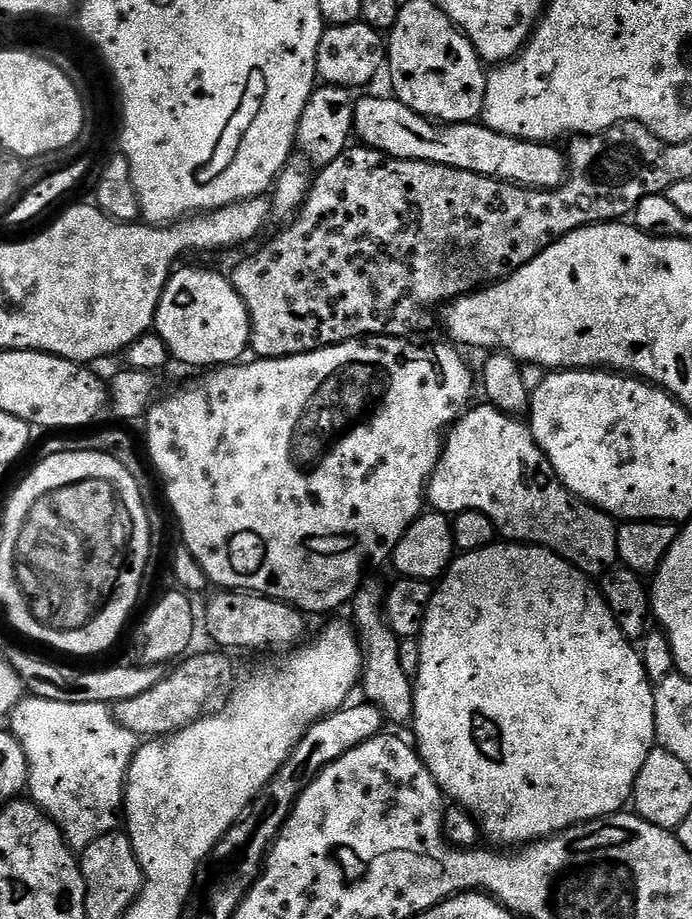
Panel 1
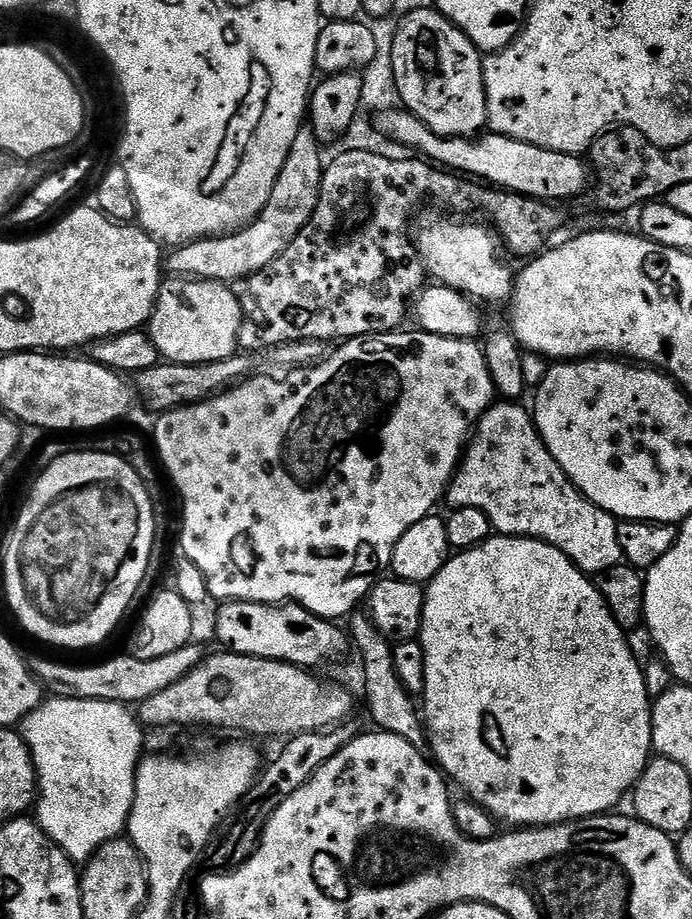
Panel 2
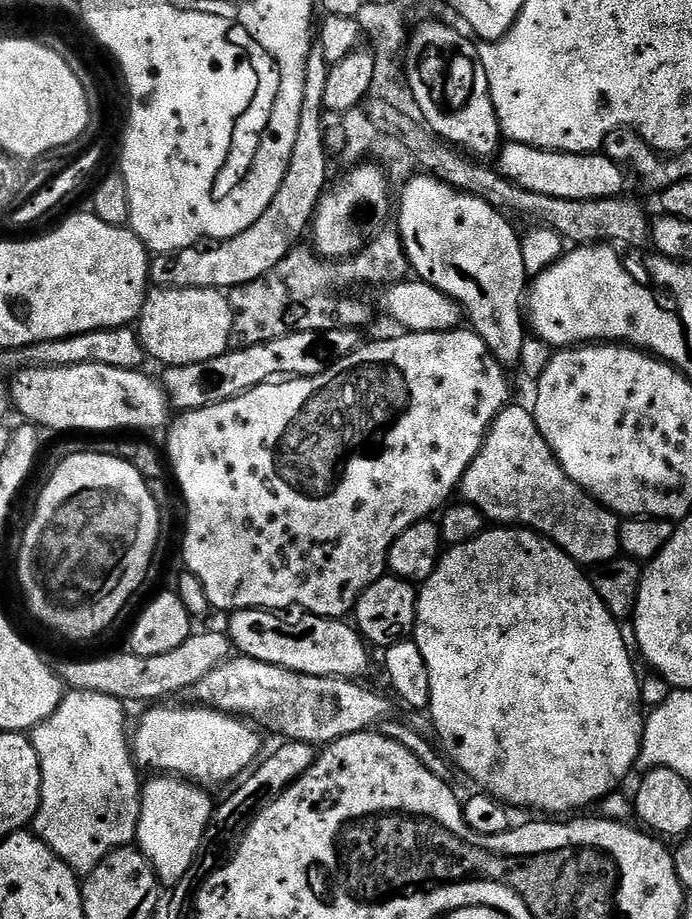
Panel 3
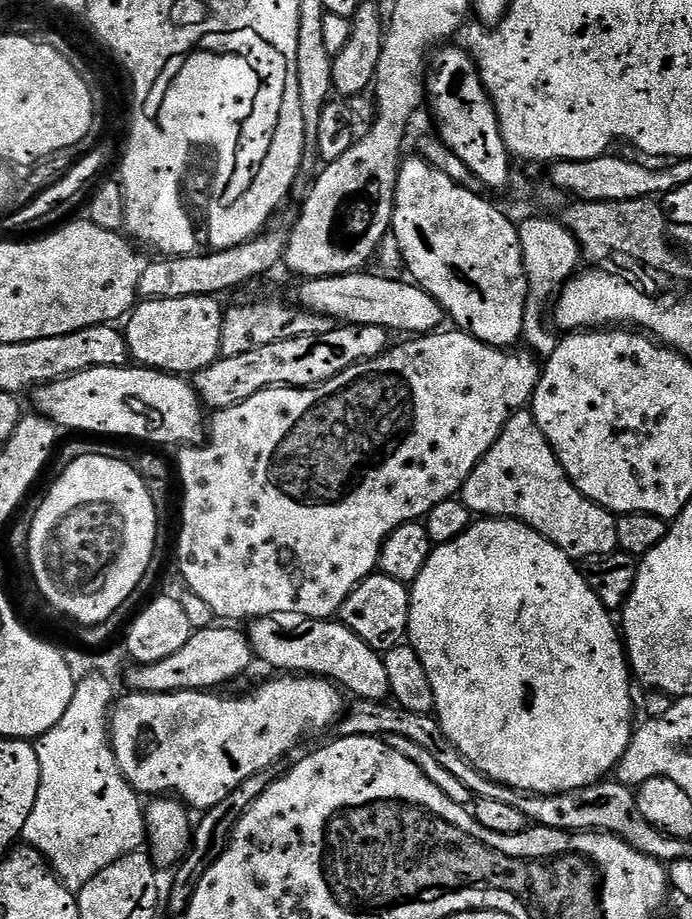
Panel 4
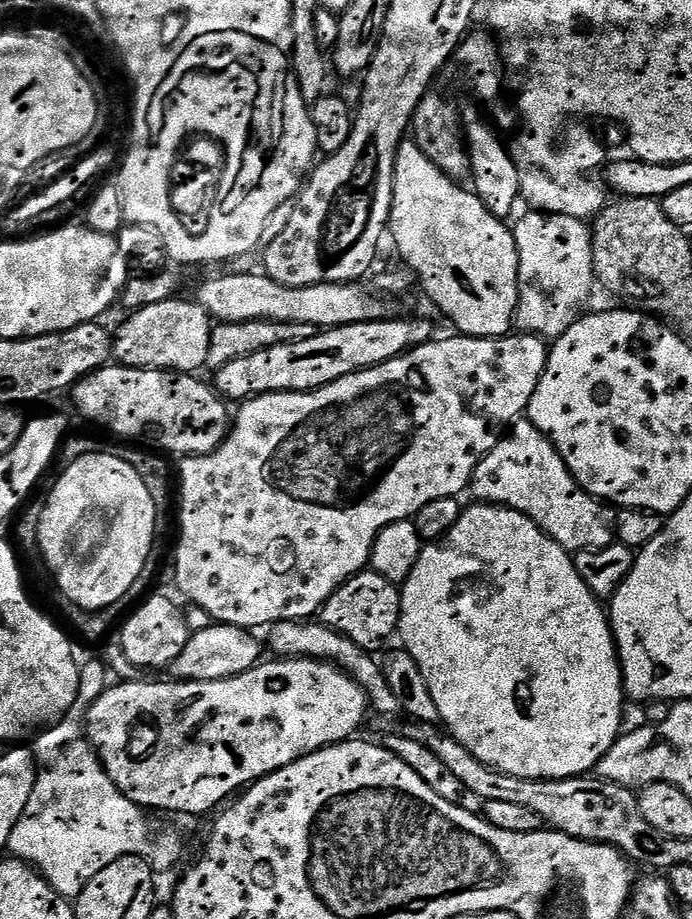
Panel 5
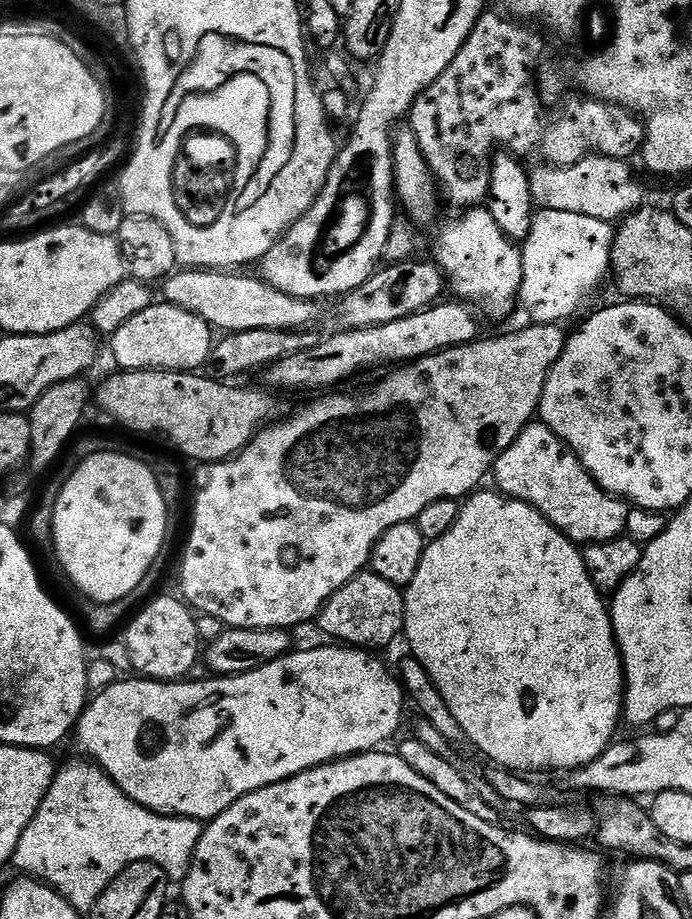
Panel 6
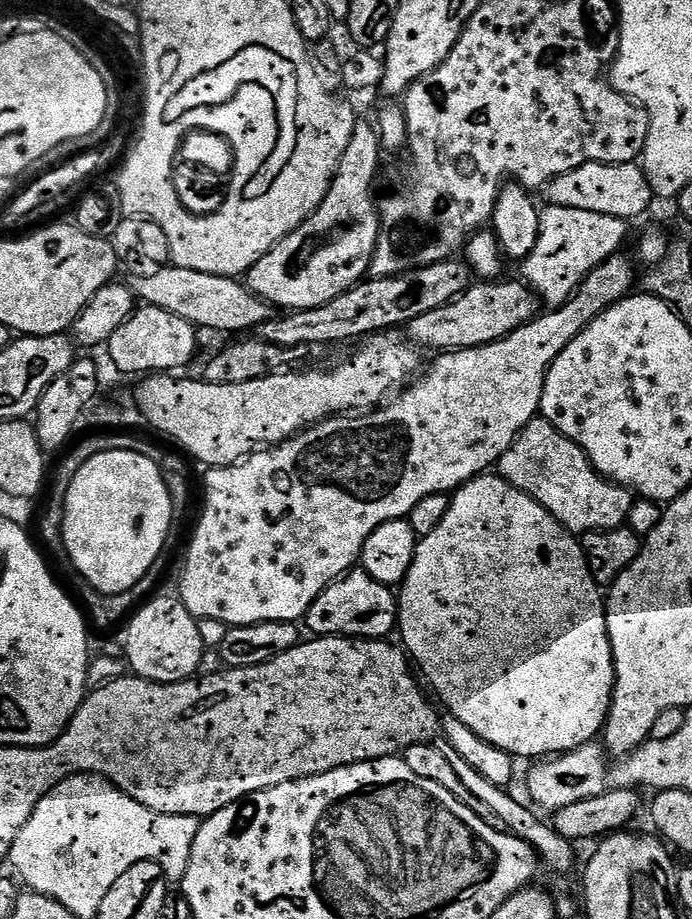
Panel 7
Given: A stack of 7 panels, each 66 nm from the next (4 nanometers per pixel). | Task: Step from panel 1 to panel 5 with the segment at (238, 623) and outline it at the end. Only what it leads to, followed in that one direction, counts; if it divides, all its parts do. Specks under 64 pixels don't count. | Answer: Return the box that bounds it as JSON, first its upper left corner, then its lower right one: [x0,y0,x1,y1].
[266,620,401,714]

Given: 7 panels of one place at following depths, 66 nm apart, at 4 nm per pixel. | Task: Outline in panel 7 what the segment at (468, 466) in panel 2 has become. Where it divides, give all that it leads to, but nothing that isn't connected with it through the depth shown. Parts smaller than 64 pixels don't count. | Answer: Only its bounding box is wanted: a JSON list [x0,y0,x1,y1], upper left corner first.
[498,418,634,534]

